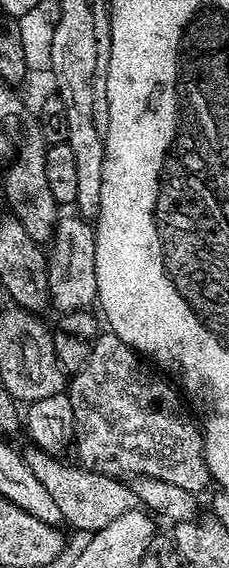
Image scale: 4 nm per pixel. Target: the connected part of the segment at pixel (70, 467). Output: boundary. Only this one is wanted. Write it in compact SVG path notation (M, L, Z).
M36 446L24 449L23 455L27 466L31 466L31 474L35 474L39 482L43 482L43 487L47 489L47 494L51 494L55 506L59 506L62 521L85 532L84 534L97 532L103 526L115 522L119 514L127 514L138 507L137 496L124 479L105 476L73 462L63 464L56 455Z

